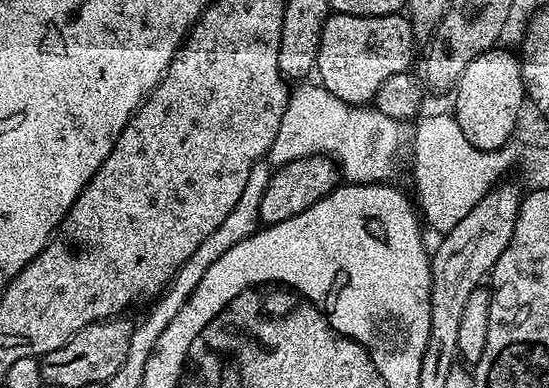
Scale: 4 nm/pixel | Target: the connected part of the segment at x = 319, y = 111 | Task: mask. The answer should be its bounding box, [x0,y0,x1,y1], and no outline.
[268,81,401,184]

